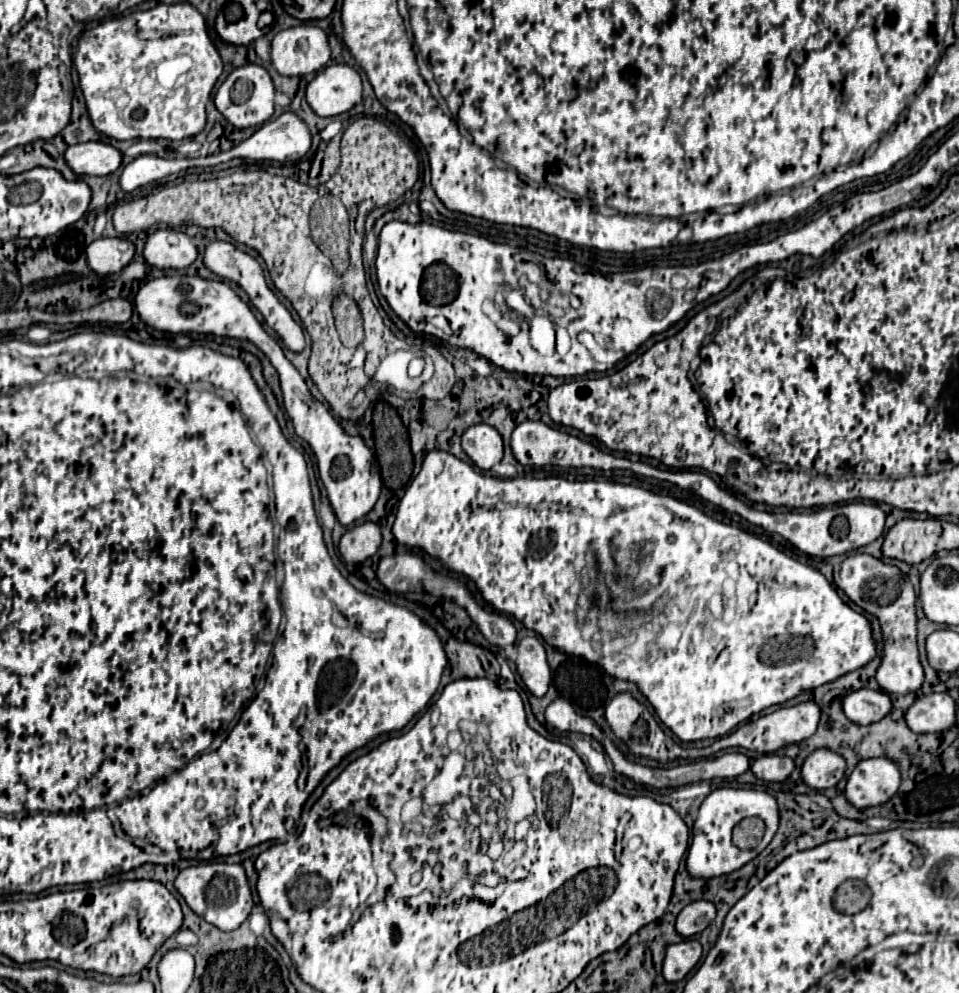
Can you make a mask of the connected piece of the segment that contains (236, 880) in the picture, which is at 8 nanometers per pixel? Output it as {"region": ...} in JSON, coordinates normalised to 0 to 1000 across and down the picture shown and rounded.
{"region":[[[215,868],[206,872],[196,872],[188,876],[181,886],[181,894],[192,902],[194,910],[211,922],[215,928],[223,931],[225,935],[240,939],[248,935],[263,916],[263,900],[257,888],[254,874],[250,870],[236,870],[236,868]]]}

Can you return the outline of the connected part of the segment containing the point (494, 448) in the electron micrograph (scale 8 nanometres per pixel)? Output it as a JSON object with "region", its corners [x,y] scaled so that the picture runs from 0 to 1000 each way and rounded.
{"region":[[[494,427],[482,437],[482,451],[503,473],[511,473],[523,463],[523,439],[511,427]]]}

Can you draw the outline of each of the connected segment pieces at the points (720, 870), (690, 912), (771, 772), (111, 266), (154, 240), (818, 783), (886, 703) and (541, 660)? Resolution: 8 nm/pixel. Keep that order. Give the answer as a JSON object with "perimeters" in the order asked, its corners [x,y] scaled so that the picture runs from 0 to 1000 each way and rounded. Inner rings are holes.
{"perimeters":[[[[759,792],[747,794],[730,812],[728,826],[724,828],[724,834],[722,834],[722,850],[717,854],[715,874],[722,882],[732,882],[732,884],[765,878],[774,874],[778,868],[782,868],[784,864],[788,864],[803,850],[811,832],[813,832],[813,816],[811,816],[809,804],[803,802],[801,798],[788,796],[788,794],[759,794]],[[782,822],[790,822],[799,828],[799,840],[786,856],[772,856],[763,848],[763,834],[774,824],[782,824]]],[[[728,906],[717,910],[705,924],[705,939],[713,945],[719,945],[732,939],[747,924],[747,912],[738,906]],[[734,924],[734,926],[730,926]]],[[[795,759],[784,767],[782,775],[792,785],[818,788],[828,775],[828,765],[822,761],[813,761],[813,759]]],[[[102,240],[90,250],[92,268],[100,276],[121,276],[140,260],[140,246],[133,240]]],[[[163,232],[150,248],[150,260],[156,268],[167,272],[173,270],[196,270],[206,260],[206,248],[188,232]]],[[[851,753],[836,769],[836,783],[845,794],[859,796],[872,792],[882,775],[880,763],[865,753]]],[[[897,693],[891,697],[884,697],[878,703],[878,713],[880,719],[891,727],[891,729],[907,729],[907,727],[916,727],[918,723],[922,723],[930,709],[928,709],[928,701],[920,695],[905,695],[905,693]]],[[[559,640],[544,642],[540,647],[540,663],[538,663],[540,679],[544,681],[548,693],[557,701],[567,701],[574,689],[574,671],[569,665],[567,649]]]]}

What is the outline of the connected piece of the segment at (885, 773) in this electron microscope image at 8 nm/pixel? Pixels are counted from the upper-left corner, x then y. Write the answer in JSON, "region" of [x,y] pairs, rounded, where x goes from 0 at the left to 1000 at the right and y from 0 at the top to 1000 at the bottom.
{"region":[[[928,763],[897,765],[882,788],[882,804],[893,814],[926,808],[938,794],[936,769]]]}

